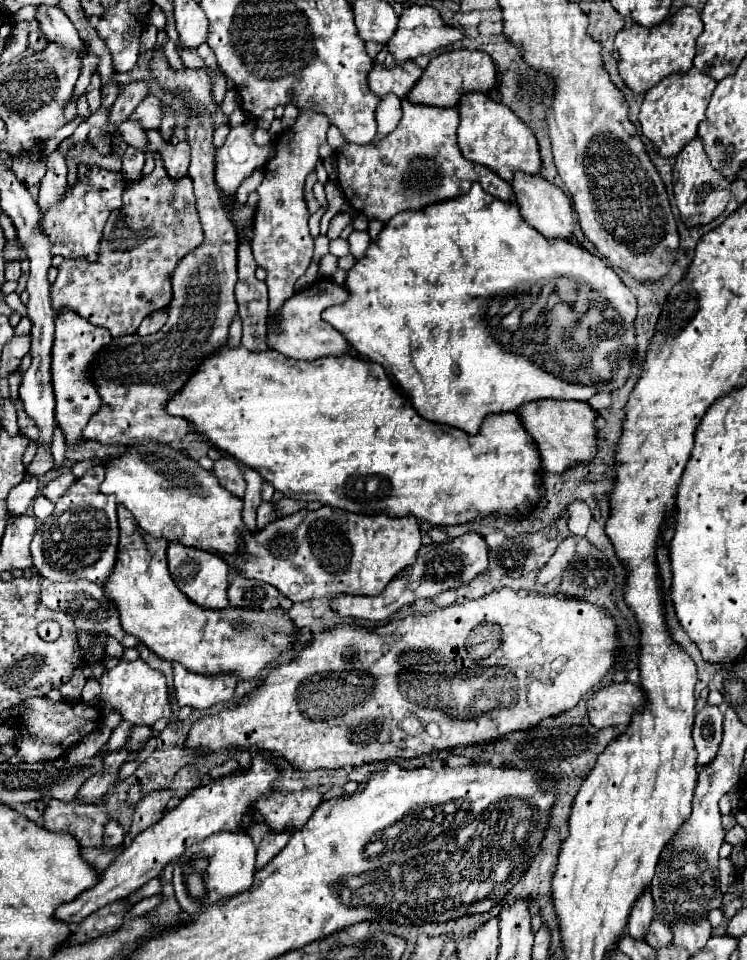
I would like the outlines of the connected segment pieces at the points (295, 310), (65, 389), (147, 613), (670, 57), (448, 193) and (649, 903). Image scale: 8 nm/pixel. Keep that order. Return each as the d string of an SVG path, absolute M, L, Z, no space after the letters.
M328 278L316 280L310 288L296 292L290 300L286 300L286 304L276 314L270 316L270 320L276 322L278 326L276 328L268 326L268 330L266 330L268 346L272 350L278 350L284 356L296 358L296 360L318 360L320 356L326 356L326 354L344 354L344 352L356 354L352 348L348 348L346 338L338 330L330 328L330 324L326 324L320 318L322 310L344 302L346 296L348 296L348 292L344 290L344 286L338 286Z
M62 312L56 316L56 340L52 348L52 384L56 394L56 422L66 436L66 444L72 446L82 442L82 428L86 420L98 410L98 392L90 384L90 360L102 344L110 344L112 336L106 328L96 328L94 324L82 320L74 312Z
M120 504L118 558L102 588L104 596L116 604L122 628L146 644L154 654L168 662L180 662L196 674L238 674L248 680L260 674L266 664L296 642L296 626L282 608L270 612L240 608L206 612L206 608L194 608L170 580L166 568L168 542L150 538L130 516L130 510Z
M680 8L674 16L664 20L664 24L644 28L638 24L628 24L618 32L614 40L614 50L620 54L618 72L624 84L634 94L644 94L656 86L662 78L670 74L684 74L692 68L692 58L696 52L696 38L702 34L702 20L696 8Z
M402 100L402 120L392 134L372 144L360 146L346 142L336 150L338 184L346 200L368 216L388 222L394 214L404 210L420 210L428 204L456 198L470 190L472 182L478 182L486 192L500 200L512 200L512 188L482 164L474 164L460 154L456 144L458 112L456 108L418 106Z
M644 890L638 900L634 902L630 910L630 920L628 920L628 934L636 938L644 938L644 930L650 926L654 918L654 900L648 890Z

